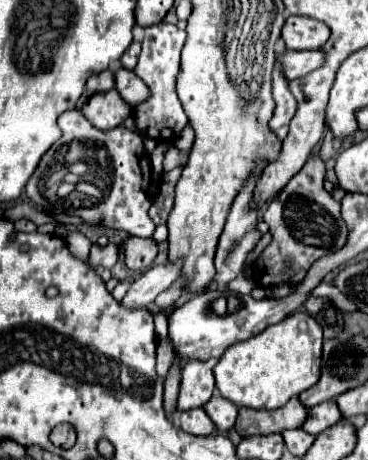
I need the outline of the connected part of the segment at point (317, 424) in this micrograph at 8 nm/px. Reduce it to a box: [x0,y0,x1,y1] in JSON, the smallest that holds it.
[301,401,341,435]

